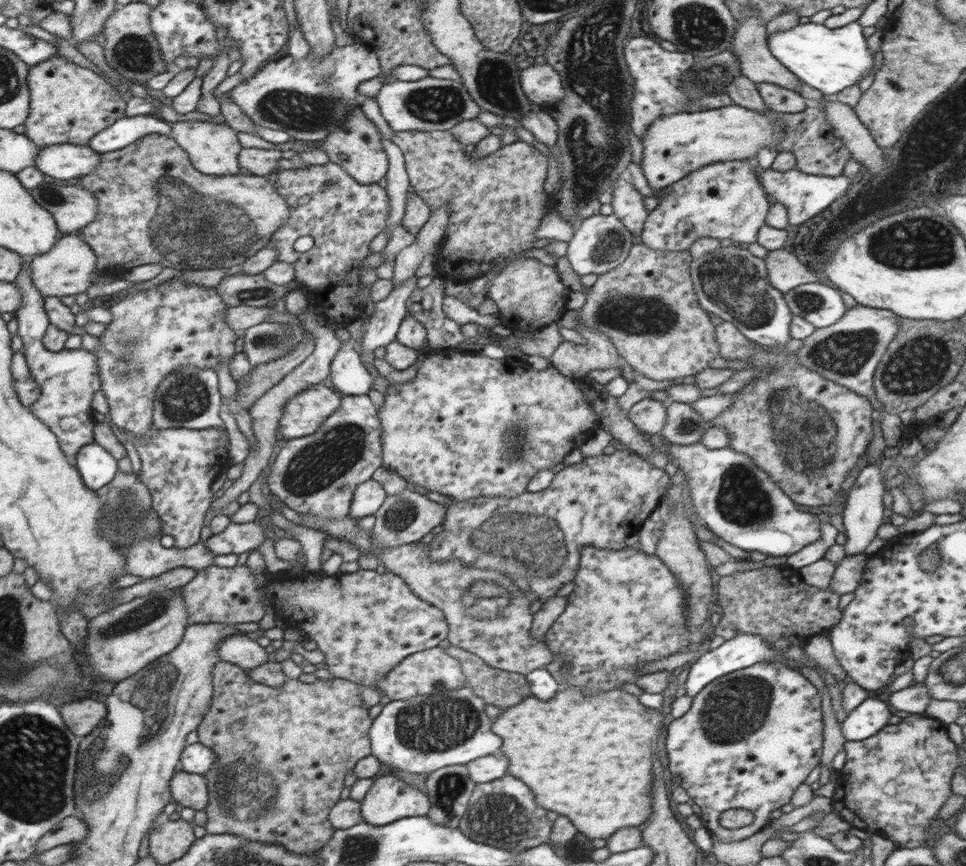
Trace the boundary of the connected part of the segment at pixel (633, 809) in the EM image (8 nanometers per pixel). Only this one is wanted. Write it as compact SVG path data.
M566 688L562 692L559 690L558 694L550 699L550 702L548 700L541 701L531 694L518 704L508 707L504 711L502 710L500 715L494 719L491 730L493 734L500 736L504 740L502 754L506 754L508 760L510 760L508 774L516 776L518 780L522 780L524 784L528 784L532 788L538 806L570 818L570 822L577 828L577 831L590 839L604 838L607 840L610 835L624 827L640 828L642 822L646 822L646 818L650 817L650 808L652 808L652 804L650 804L650 788L652 788L652 760L654 760L652 740L658 734L660 734L660 738L656 738L656 740L663 738L664 730L666 729L663 725L663 716L660 709L651 709L642 705L636 695L632 695L622 688L600 691L600 694L592 694L592 696L584 696L584 691L580 691L580 688Z

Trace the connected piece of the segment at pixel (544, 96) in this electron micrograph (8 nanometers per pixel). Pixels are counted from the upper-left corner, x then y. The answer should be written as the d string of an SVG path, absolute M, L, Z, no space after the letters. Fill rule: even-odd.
M548 63L533 64L520 72L521 87L531 103L549 107L564 97L564 86L555 68Z

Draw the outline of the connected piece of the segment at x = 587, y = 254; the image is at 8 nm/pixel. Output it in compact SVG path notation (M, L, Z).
M598 213L581 222L580 228L574 232L572 240L568 242L568 251L565 256L576 274L580 276L601 275L624 262L633 246L632 238L632 233L624 227L616 215L604 216Z

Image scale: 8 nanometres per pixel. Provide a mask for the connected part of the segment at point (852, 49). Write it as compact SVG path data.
M858 21L846 26L829 29L824 24L798 23L794 28L770 33L769 49L794 76L820 90L824 96L834 97L838 92L860 82L871 73L874 54L868 48Z

